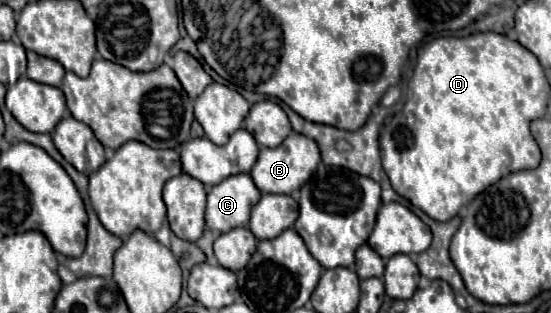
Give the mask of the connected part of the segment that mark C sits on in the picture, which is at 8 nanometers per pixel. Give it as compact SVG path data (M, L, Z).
M235 174L211 186L207 192L205 226L211 232L225 234L233 228L247 226L251 208L259 202L261 192L249 174Z

